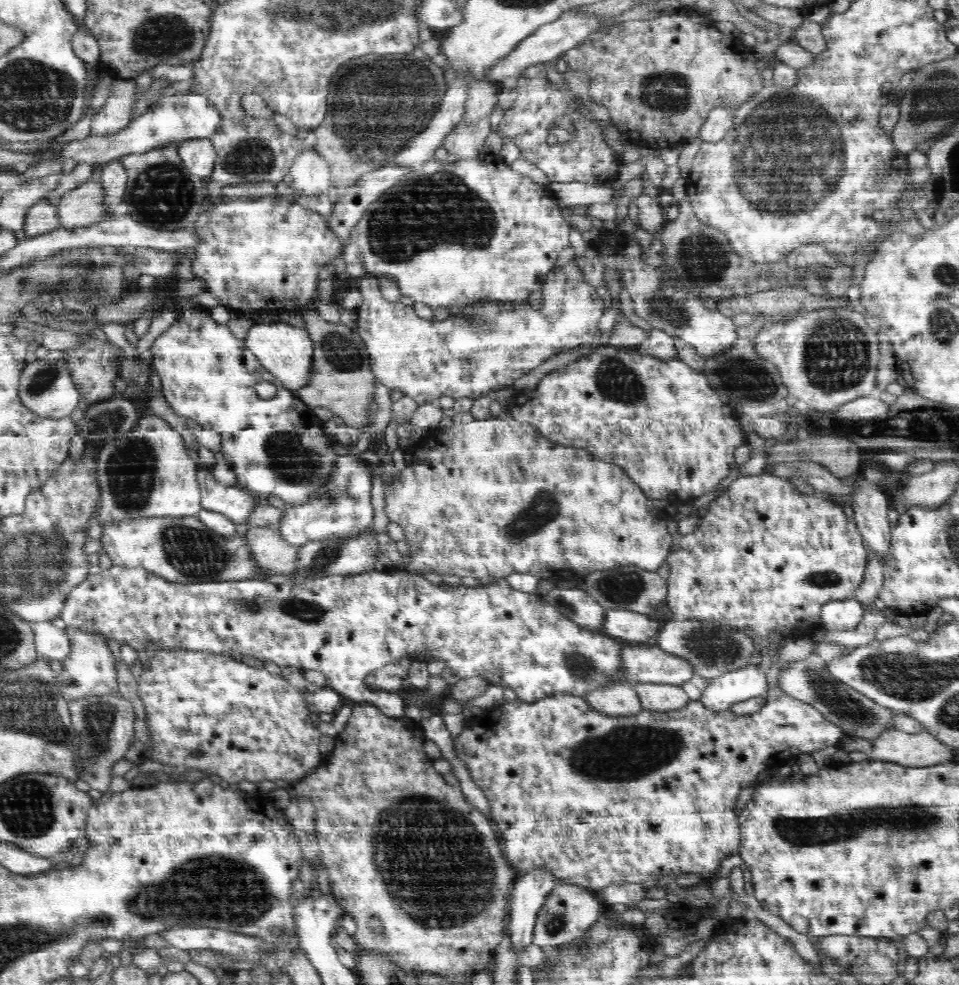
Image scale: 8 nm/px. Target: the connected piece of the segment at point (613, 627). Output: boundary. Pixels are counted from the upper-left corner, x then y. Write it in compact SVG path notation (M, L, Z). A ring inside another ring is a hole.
M616 609L606 611L601 632L626 642L646 642L646 640L655 640L659 630L660 622L648 615Z

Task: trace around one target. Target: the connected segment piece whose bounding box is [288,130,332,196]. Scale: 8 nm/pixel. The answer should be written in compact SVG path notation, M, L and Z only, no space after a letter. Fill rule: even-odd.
M311 130L304 138L307 147L298 154L290 167L288 185L293 193L315 196L327 193L332 186L328 163L315 150L316 139Z

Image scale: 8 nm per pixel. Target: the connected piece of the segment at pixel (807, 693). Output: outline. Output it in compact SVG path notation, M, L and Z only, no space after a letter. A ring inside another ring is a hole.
M812 653L805 660L787 663L788 666L780 672L778 684L782 691L792 698L797 698L806 702L820 711L824 718L840 727L848 736L868 738L873 741L891 728L894 710L879 705L874 700L858 693L850 685L846 685L834 677L828 675L828 670L824 660Z

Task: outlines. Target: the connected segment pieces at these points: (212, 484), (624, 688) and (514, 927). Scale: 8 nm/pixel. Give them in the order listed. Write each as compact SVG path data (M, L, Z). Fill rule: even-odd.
M200 467L197 479L202 508L222 513L234 523L246 523L250 519L256 502L245 487L223 485L206 467Z
M612 683L607 687L594 689L585 696L585 699L592 709L602 710L604 714L610 716L633 715L642 709L634 685L626 683Z
M534 869L517 875L508 900L507 924L515 952L533 942L537 914L555 885L554 875L546 869Z

